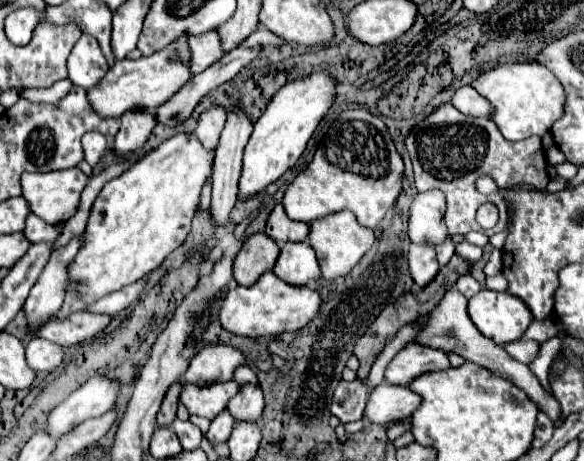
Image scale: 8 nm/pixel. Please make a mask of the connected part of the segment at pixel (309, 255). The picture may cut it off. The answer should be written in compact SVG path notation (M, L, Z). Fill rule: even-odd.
M285 243L273 267L273 273L289 285L301 287L321 277L315 251L309 243Z

